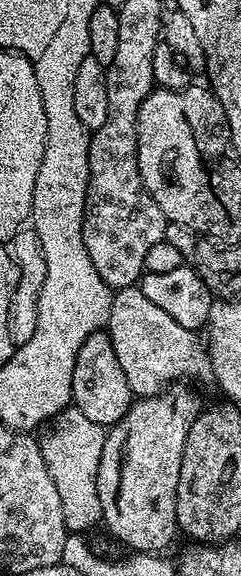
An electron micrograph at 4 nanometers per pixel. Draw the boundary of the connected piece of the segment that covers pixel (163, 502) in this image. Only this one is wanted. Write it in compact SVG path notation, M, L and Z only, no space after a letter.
M173 384L167 390L152 394L149 398L137 397L129 408L128 415L107 427L104 436L102 460L98 460L98 500L104 513L102 522L132 552L164 552L178 538L178 472L182 472L182 452L186 448L186 436L190 436L190 424L194 424L202 409L199 396L184 386L187 385Z

